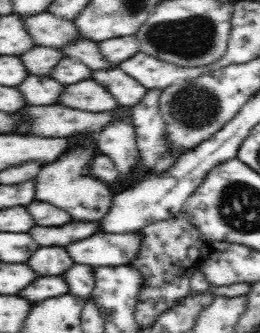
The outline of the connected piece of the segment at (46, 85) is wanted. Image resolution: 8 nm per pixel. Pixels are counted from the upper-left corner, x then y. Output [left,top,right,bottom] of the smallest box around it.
[16,73,66,107]

